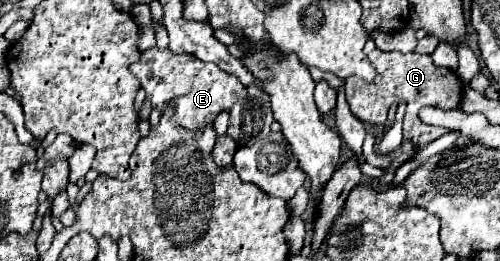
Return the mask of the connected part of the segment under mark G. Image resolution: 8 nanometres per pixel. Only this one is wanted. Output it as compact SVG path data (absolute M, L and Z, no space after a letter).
M375 49L373 53L369 53L369 61L371 65L377 69L377 75L371 83L365 83L357 77L349 77L345 81L345 97L347 103L351 107L351 113L361 119L361 121L369 121L371 119L387 119L387 111L391 105L405 101L407 103L405 116L403 119L403 141L411 141L413 147L417 151L421 151L423 147L427 147L431 141L435 141L441 135L447 135L445 127L427 127L419 121L417 111L423 105L429 103L433 107L441 107L441 109L453 109L461 105L461 95L463 95L463 83L461 79L445 67L437 67L431 61L431 55L419 55L419 53L383 53L379 49Z

